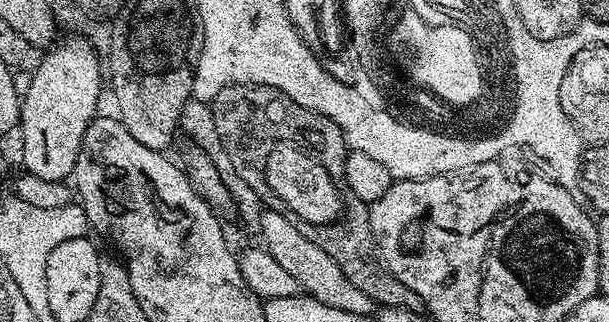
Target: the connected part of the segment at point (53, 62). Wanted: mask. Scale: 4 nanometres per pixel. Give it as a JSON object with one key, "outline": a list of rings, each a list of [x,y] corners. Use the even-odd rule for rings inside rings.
{"outline":[[[69,37],[65,42],[54,44],[52,48],[48,50],[49,53],[41,62],[37,65],[37,70],[33,73],[33,78],[29,81],[29,86],[24,87],[23,96],[21,100],[21,119],[19,124],[19,134],[21,133],[21,157],[25,160],[25,165],[29,168],[28,172],[34,177],[39,179],[47,179],[48,181],[65,181],[70,176],[75,167],[75,159],[79,155],[79,147],[83,141],[83,135],[87,131],[87,127],[93,121],[93,118],[98,116],[99,109],[97,104],[101,101],[101,73],[103,77],[103,61],[97,58],[97,53],[84,41],[81,37]]]}

